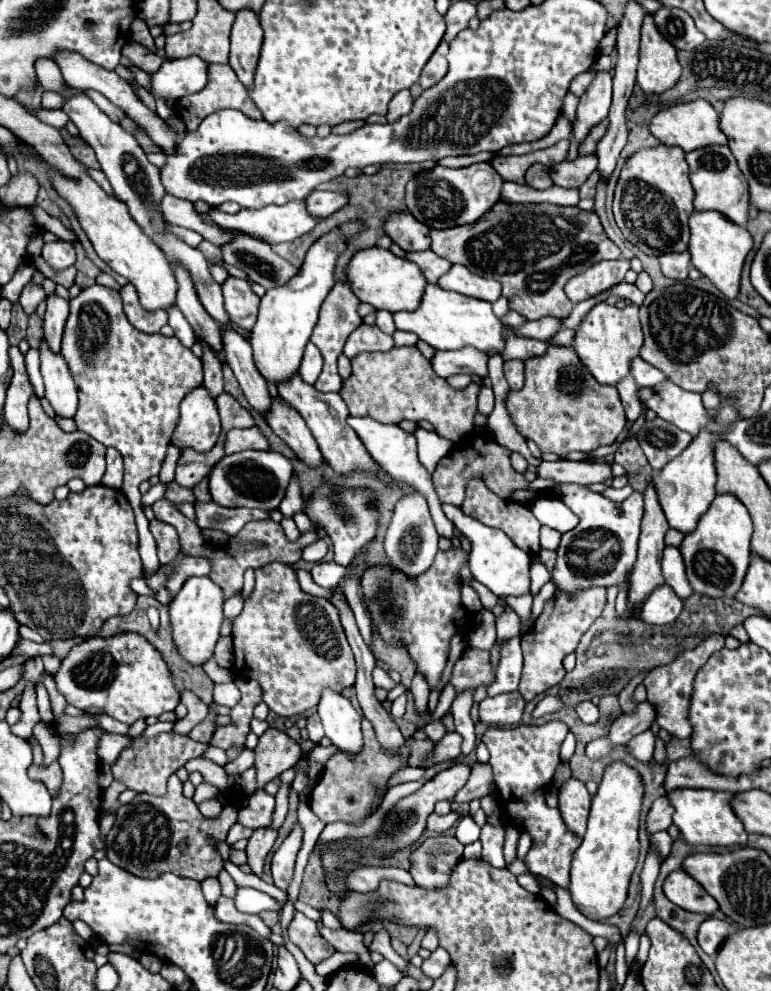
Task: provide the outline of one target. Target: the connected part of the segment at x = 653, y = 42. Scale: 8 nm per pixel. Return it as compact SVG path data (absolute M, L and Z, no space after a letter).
M646 15L642 25L640 63L636 83L644 93L664 93L680 79L680 63L676 49L656 31L652 17Z

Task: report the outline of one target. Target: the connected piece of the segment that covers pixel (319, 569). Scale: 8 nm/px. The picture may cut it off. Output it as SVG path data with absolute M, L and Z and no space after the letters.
M322 561L322 563L316 563L310 573L320 587L336 587L340 579L346 575L346 567L334 561Z

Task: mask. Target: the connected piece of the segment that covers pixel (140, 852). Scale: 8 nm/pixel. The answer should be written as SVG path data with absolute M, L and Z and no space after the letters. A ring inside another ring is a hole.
M174 773L168 781L168 793L164 797L152 797L148 793L138 793L132 803L118 807L116 823L106 837L108 859L126 871L140 877L156 877L162 873L176 873L190 879L216 877L222 869L220 853L208 843L208 835L224 841L228 827L236 823L236 807L230 803L224 807L220 817L206 819L192 799L182 795L182 781ZM188 839L188 853L178 851L178 843Z

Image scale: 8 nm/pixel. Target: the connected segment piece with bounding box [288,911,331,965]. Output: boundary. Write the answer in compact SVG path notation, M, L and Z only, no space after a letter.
M294 911L294 919L288 925L288 939L314 965L328 957L328 946L331 945L320 935L317 923L300 911Z

